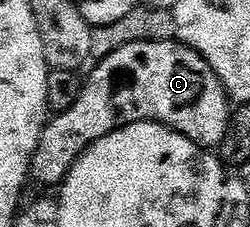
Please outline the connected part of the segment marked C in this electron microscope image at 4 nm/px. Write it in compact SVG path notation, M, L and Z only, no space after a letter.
M178 40L169 42L138 42L129 44L108 58L102 59L99 66L83 82L83 90L77 96L77 104L65 112L54 115L43 127L39 146L31 157L30 177L43 186L58 187L66 178L73 164L94 142L109 136L115 130L134 122L162 122L178 134L185 135L204 148L217 148L225 140L227 124L231 121L232 107L227 106L229 95L219 82L219 77L211 70L211 65Z

